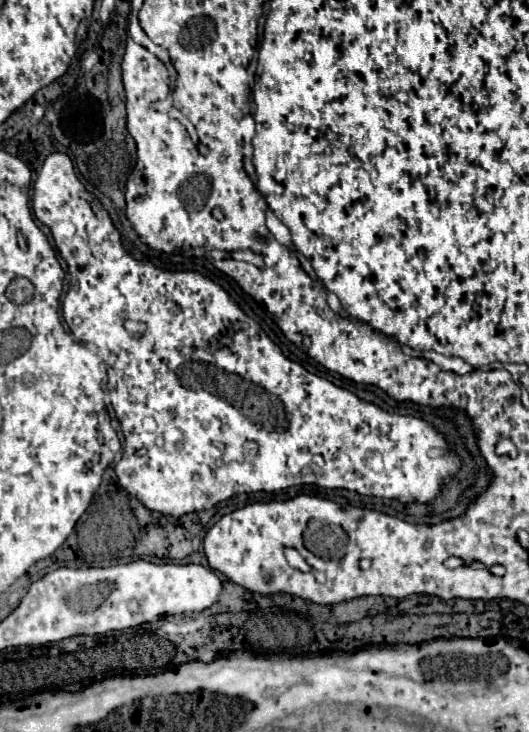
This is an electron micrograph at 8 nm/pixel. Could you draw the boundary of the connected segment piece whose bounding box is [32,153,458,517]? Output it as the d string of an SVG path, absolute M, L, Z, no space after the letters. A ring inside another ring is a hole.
M52 153L46 157L42 171L38 173L38 179L34 183L34 195L32 195L32 211L34 215L52 231L52 237L56 241L56 247L62 255L62 259L68 263L70 271L70 289L64 297L64 321L68 323L70 331L74 337L84 343L86 347L94 347L98 355L106 363L108 371L108 391L110 391L110 401L116 411L116 417L122 425L124 433L124 449L122 449L122 459L116 463L114 471L118 475L120 485L134 495L144 507L150 511L158 511L170 517L182 517L186 513L194 511L206 511L214 507L216 503L230 499L232 495L238 493L254 493L254 491L278 491L286 489L292 485L318 485L324 489L348 489L356 491L360 495L370 495L370 497L382 497L382 499L396 499L400 503L430 503L438 497L438 493L444 487L446 479L452 479L454 475L454 465L456 457L450 453L450 447L446 443L444 433L436 431L436 427L424 419L412 417L412 415L396 415L388 413L374 403L362 401L358 395L354 395L348 389L342 389L334 385L332 381L308 373L302 365L290 361L284 357L280 347L262 331L262 327L248 317L236 301L230 299L226 289L216 285L212 279L198 271L164 271L148 261L138 261L134 259L122 245L120 231L114 227L108 211L102 207L102 203L84 189L84 185L78 181L72 161L64 153ZM74 319L80 319L80 325L74 323ZM126 321L136 321L144 323L144 331L140 335L134 335L126 329ZM146 419L152 419L154 425L148 427Z

